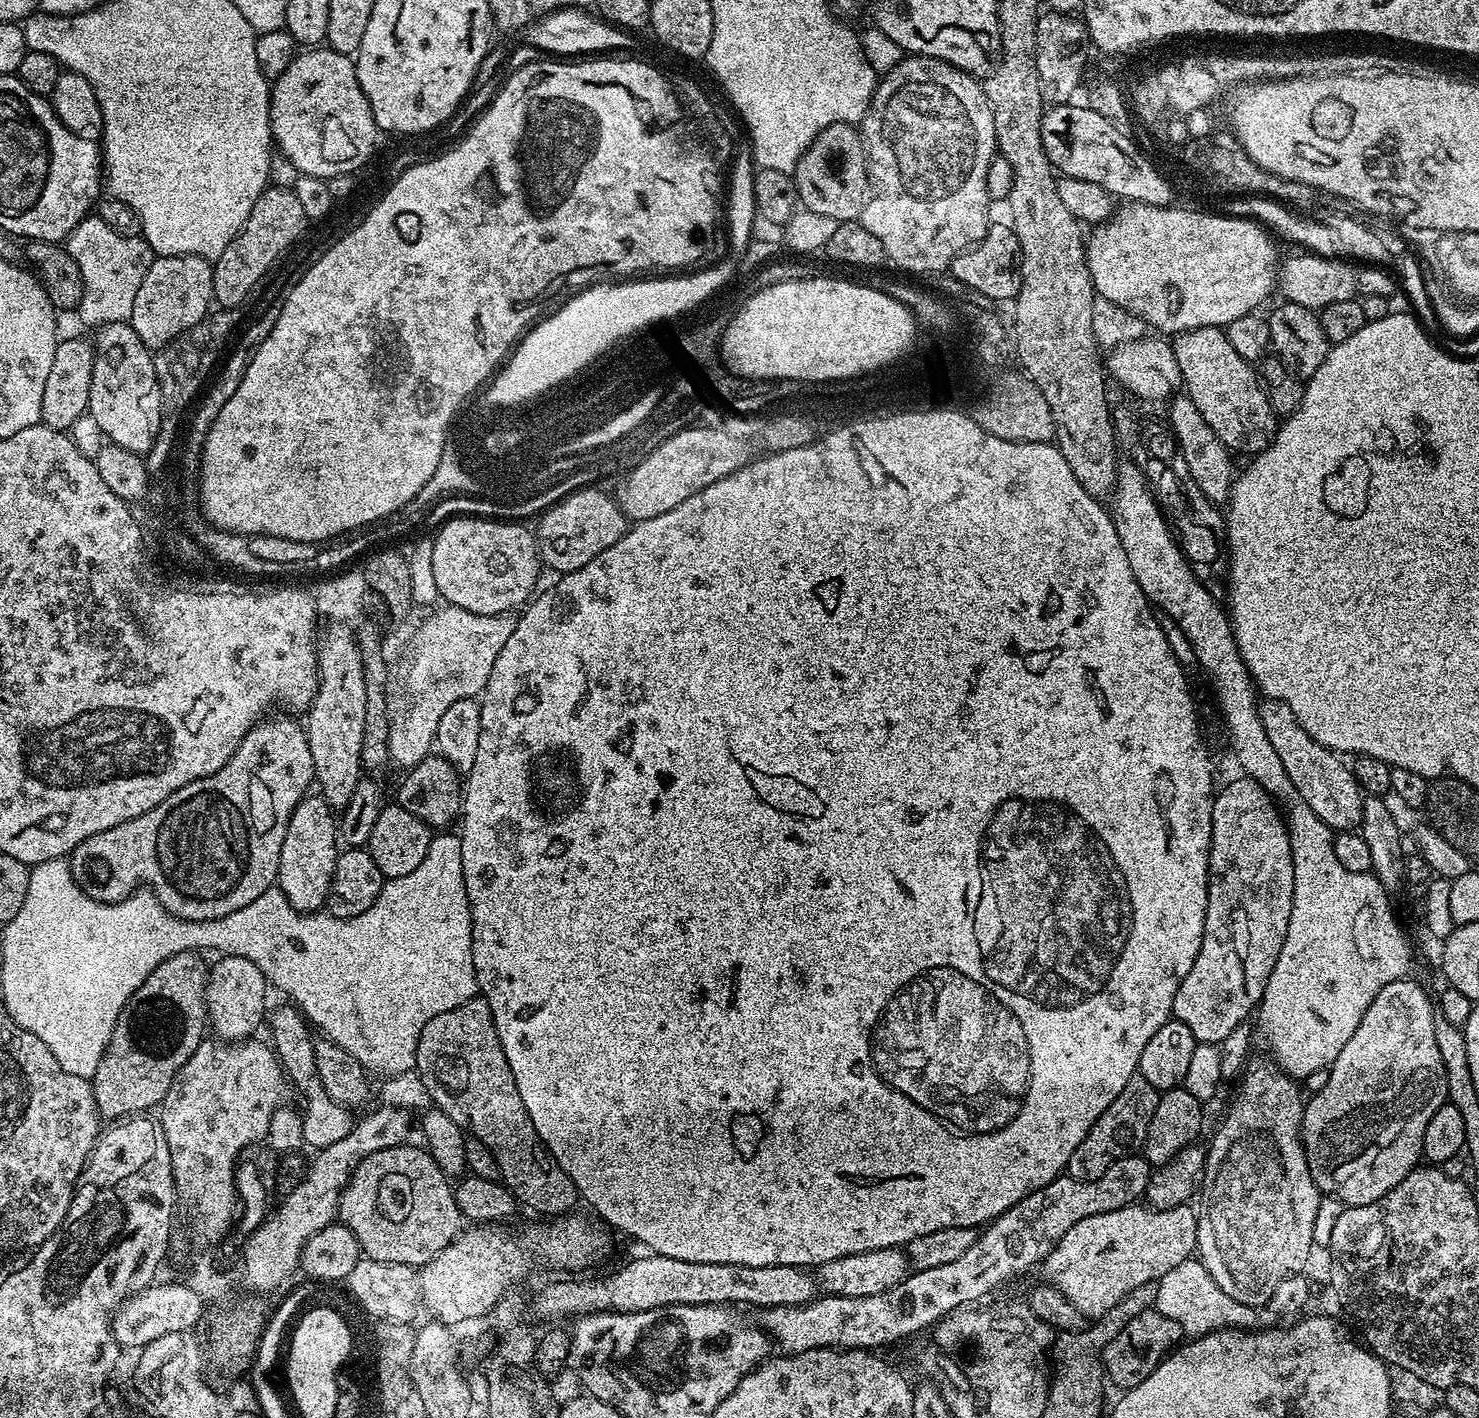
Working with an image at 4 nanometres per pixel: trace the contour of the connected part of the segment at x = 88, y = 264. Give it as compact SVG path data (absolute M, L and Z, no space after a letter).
M89 214L81 224L68 235L66 247L70 258L78 262L82 274L82 302L78 315L88 324L99 326L114 322L128 322L132 319L134 297L142 287L142 278L150 270L154 253L144 241L143 235L127 236L111 228L102 217Z

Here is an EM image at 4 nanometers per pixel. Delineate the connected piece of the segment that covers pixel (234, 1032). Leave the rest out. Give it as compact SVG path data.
M221 955L220 960L215 965L211 965L208 973L208 1014L211 1023L216 1023L219 1039L231 1040L233 1042L237 1040L243 1040L251 1037L252 1032L260 1024L260 1019L265 1019L266 1008L264 1012L264 984L266 988L266 977L262 974L262 970L258 970L258 966L254 966L254 962L250 962L246 958L241 956L226 956Z

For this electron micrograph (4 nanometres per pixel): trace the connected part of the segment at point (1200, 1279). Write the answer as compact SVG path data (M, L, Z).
M1189 1258L1164 1274L1160 1281L1154 1308L1180 1324L1183 1333L1190 1338L1234 1327L1241 1330L1255 1329L1260 1323L1260 1312L1234 1300L1226 1294L1198 1258Z

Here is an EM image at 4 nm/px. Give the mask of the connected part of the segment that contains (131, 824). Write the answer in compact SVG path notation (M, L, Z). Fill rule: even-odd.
M276 715L261 720L244 735L238 750L234 750L234 754L228 759L226 766L222 766L222 770L218 770L206 778L198 778L194 782L182 786L182 790L174 790L174 794L170 794L170 798L158 802L158 806L154 806L154 810L146 810L146 814L138 814L138 818L130 818L118 826L110 826L110 830L102 830L98 834L86 838L86 842L79 844L70 853L72 877L77 886L90 898L103 904L117 904L119 900L125 900L127 896L131 896L133 892L143 886L159 898L167 912L180 916L184 920L222 918L226 914L234 914L234 910L242 910L242 906L250 906L250 902L254 902L254 898L262 898L262 894L269 892L277 883L280 874L282 842L286 842L286 826L290 826L290 814L294 814L296 803L309 795L311 788L308 787L313 787L316 778L316 767L314 758L310 758L310 746L305 725L301 721L299 724L296 721L299 719L293 718L291 715Z

